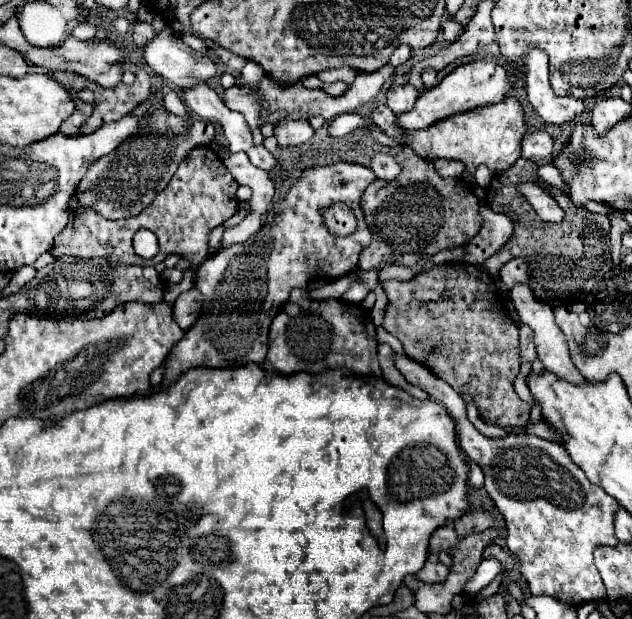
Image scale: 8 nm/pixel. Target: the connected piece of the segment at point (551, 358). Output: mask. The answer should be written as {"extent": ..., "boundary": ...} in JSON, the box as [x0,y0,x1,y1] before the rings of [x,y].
{"extent":[508,284,586,386],"boundary":[[[516,284],[514,288],[510,288],[508,298],[510,298],[510,302],[514,304],[516,312],[520,314],[522,324],[526,324],[526,326],[530,326],[530,328],[534,330],[534,344],[536,344],[536,350],[538,350],[538,360],[544,364],[544,370],[556,374],[560,380],[566,380],[566,382],[570,382],[570,384],[574,384],[574,386],[584,384],[586,378],[576,370],[576,366],[574,366],[572,360],[570,360],[566,338],[564,338],[562,330],[560,330],[560,328],[556,326],[556,322],[554,322],[552,308],[550,308],[548,304],[544,304],[542,300],[538,300],[526,284]]]}

